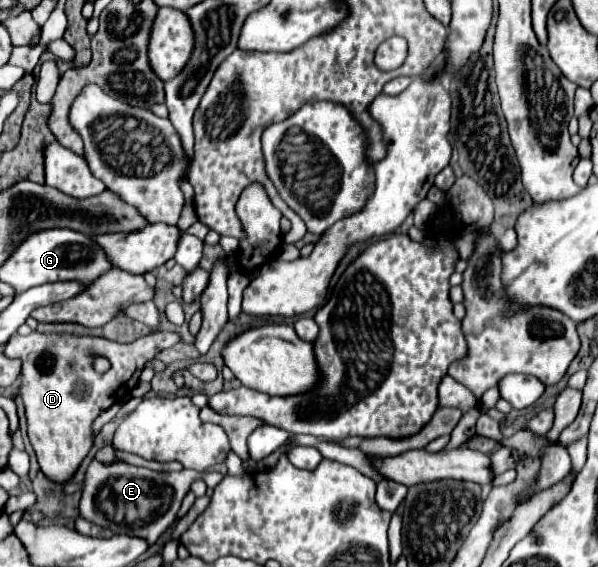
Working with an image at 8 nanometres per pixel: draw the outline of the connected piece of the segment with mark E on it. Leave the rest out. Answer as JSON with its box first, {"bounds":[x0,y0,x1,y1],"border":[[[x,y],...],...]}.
{"bounds":[81,460,201,546],"border":[[[93,460],[85,474],[81,516],[97,526],[109,528],[113,534],[139,536],[153,546],[175,520],[175,514],[189,492],[189,484],[197,478],[201,478],[201,474],[187,468],[179,472],[155,472],[131,466],[127,462],[105,466]]]}

